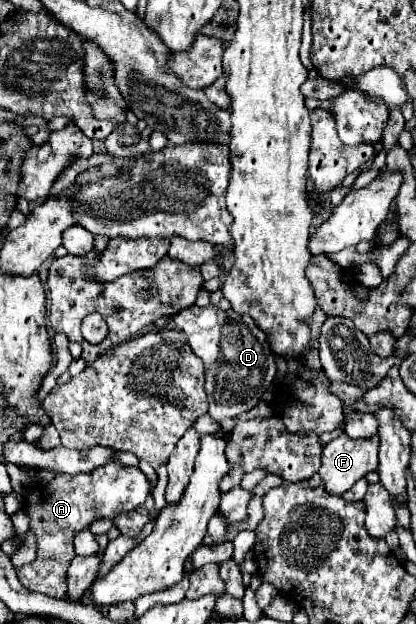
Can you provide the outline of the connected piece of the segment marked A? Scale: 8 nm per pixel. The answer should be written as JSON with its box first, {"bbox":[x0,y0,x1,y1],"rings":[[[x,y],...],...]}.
{"bbox":[18,462,150,598],"rings":[[[108,462],[88,474],[56,474],[50,484],[36,486],[24,500],[24,510],[30,518],[30,530],[38,542],[38,556],[34,562],[18,570],[18,578],[24,588],[42,592],[54,598],[64,598],[68,590],[66,570],[76,556],[72,536],[90,528],[94,520],[114,520],[122,512],[130,512],[144,504],[150,494],[150,482],[138,468],[122,466],[120,462]]]}

